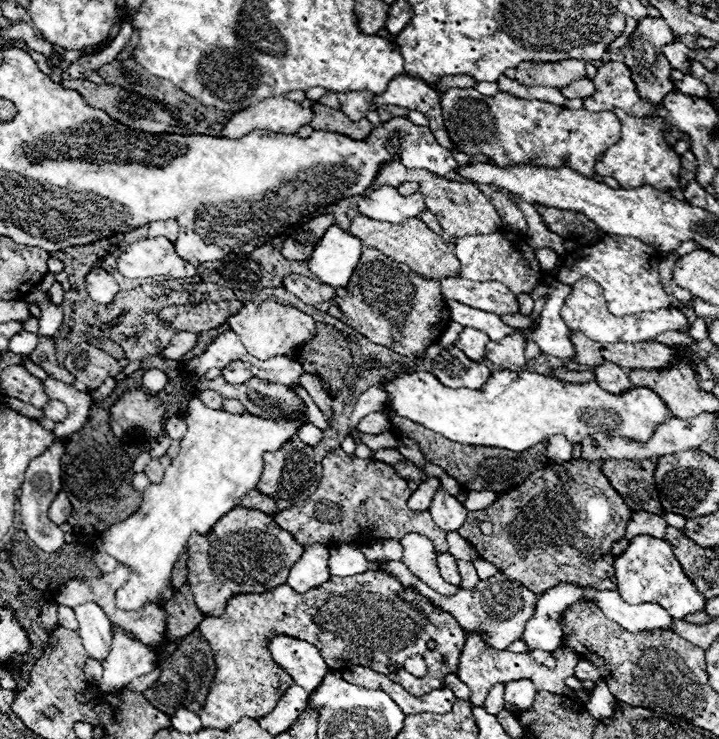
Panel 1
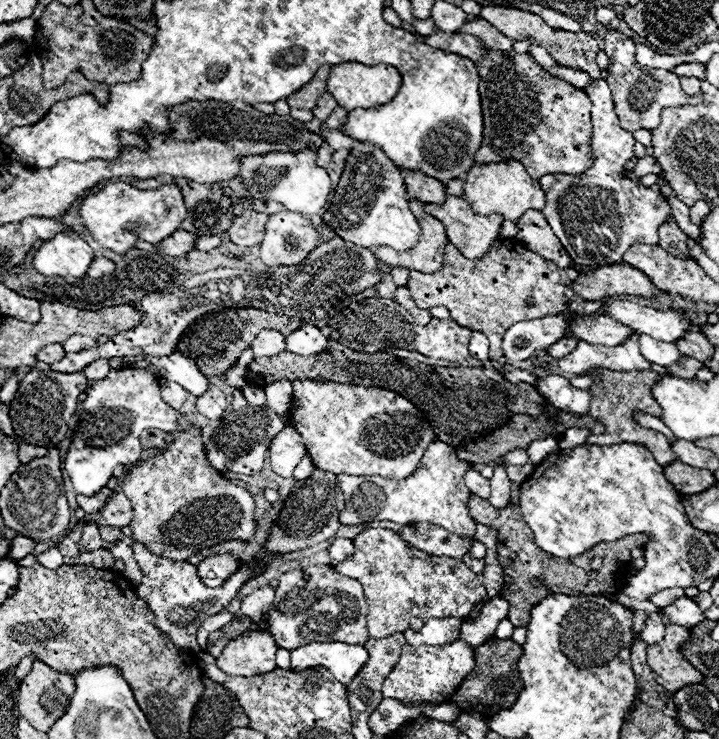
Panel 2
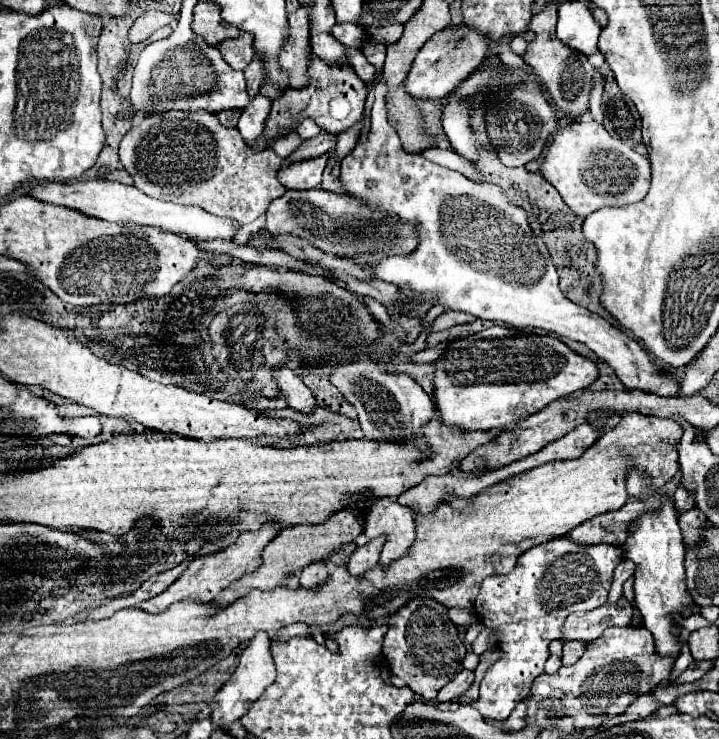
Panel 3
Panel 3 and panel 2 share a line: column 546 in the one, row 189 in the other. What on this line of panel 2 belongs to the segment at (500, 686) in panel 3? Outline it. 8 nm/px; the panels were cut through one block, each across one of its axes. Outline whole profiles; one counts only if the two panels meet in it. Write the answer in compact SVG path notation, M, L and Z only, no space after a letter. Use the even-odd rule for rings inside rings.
M590 80L582 90L592 100L592 148L596 148L594 166L578 176L548 174L538 182L546 194L542 214L572 262L598 268L620 262L620 256L624 256L632 244L658 244L656 230L670 216L670 206L662 198L660 186L644 188L640 182L624 178L624 164L633 157L636 140L632 132L620 126L606 80ZM608 196L612 196L612 200L608 200Z

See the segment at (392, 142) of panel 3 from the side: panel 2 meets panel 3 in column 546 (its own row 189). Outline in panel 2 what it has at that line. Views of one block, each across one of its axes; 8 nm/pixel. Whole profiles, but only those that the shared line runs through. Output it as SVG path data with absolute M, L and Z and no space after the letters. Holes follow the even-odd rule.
M316 152L302 154L272 154L272 156L256 156L242 160L240 178L246 182L250 196L254 200L276 200L292 212L304 212L306 216L320 214L326 198L332 190L330 176L324 168L316 166Z

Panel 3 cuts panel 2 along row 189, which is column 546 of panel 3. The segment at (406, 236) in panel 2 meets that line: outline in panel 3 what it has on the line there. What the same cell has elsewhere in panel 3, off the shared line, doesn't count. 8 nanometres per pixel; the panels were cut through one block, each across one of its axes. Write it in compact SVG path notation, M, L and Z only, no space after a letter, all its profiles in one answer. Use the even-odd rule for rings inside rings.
M492 326L448 344L434 362L434 402L446 426L492 430L514 424L550 402L590 386L598 368L552 336Z

